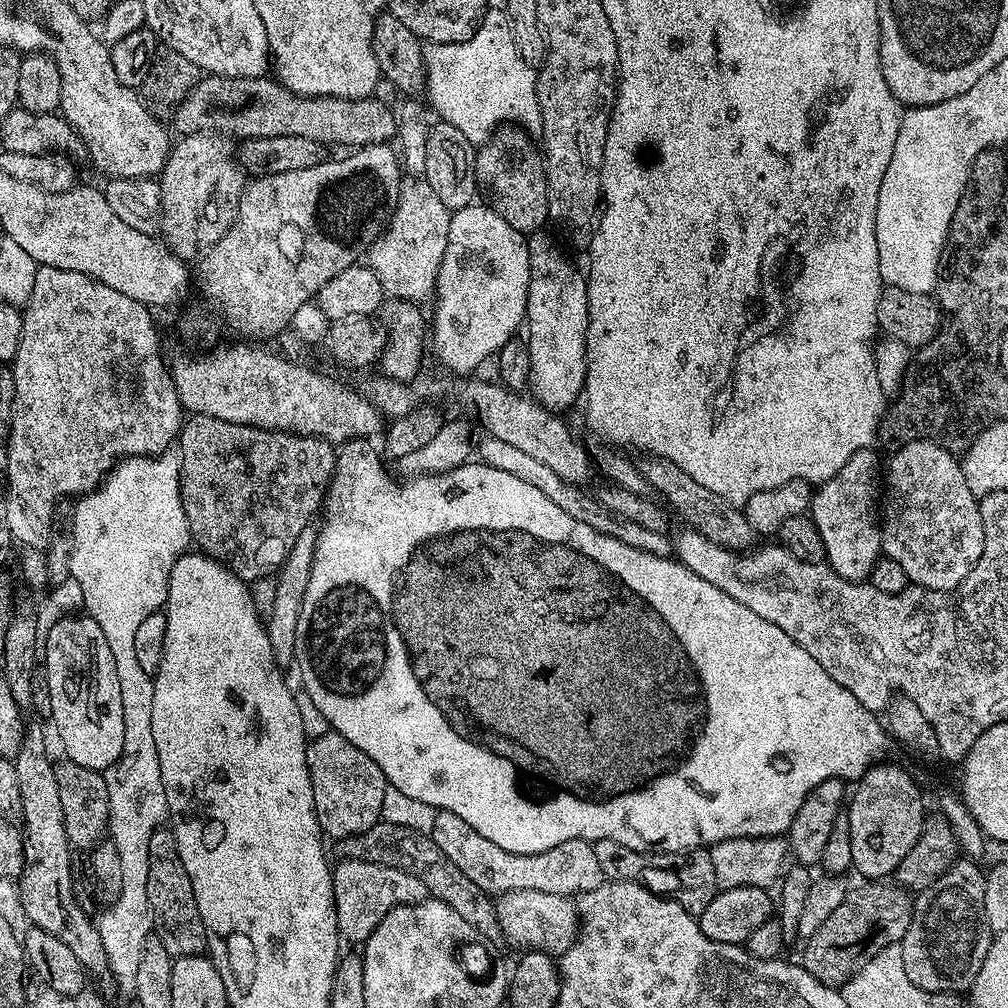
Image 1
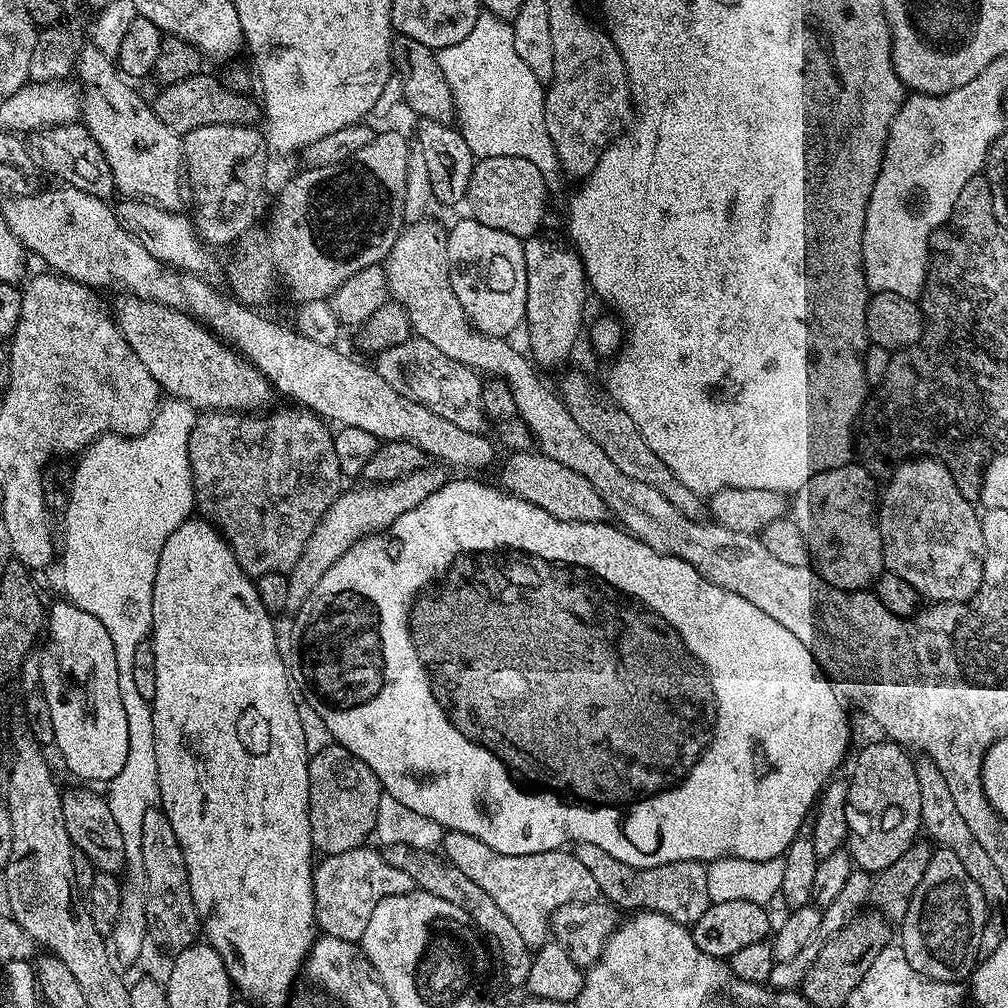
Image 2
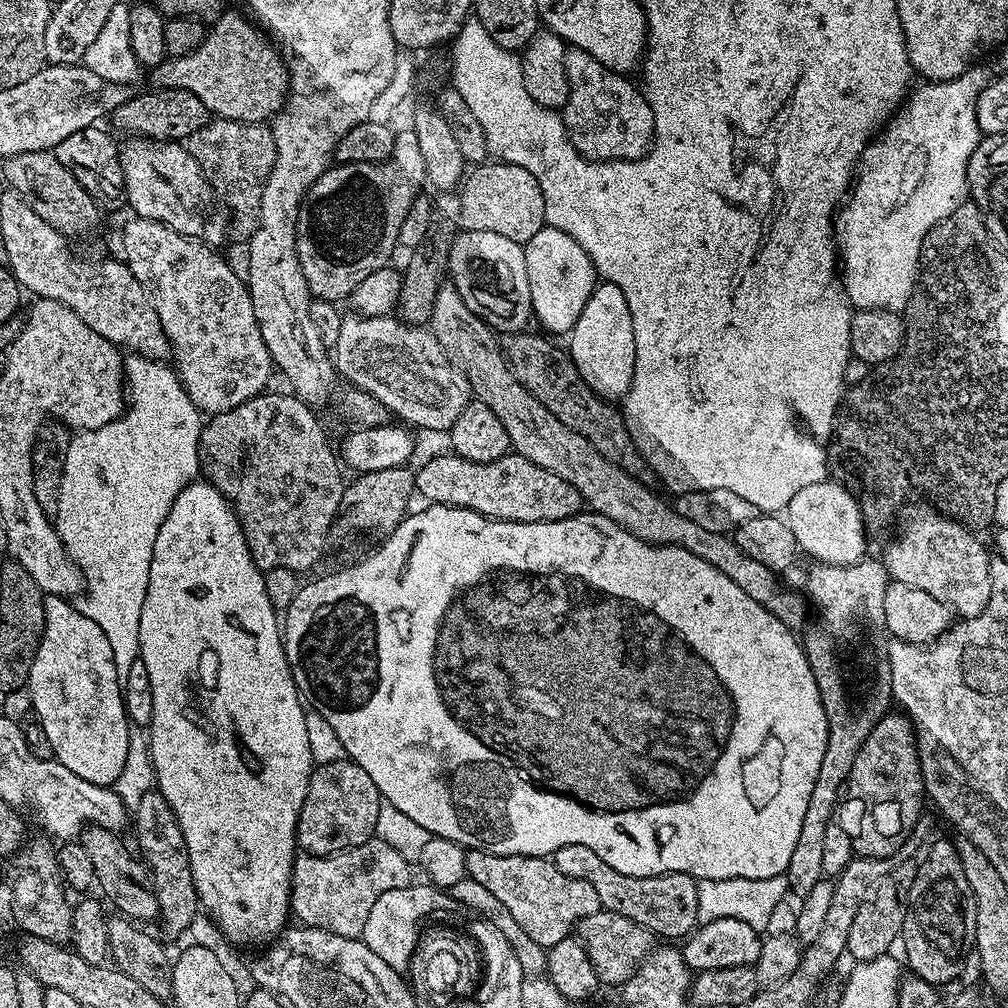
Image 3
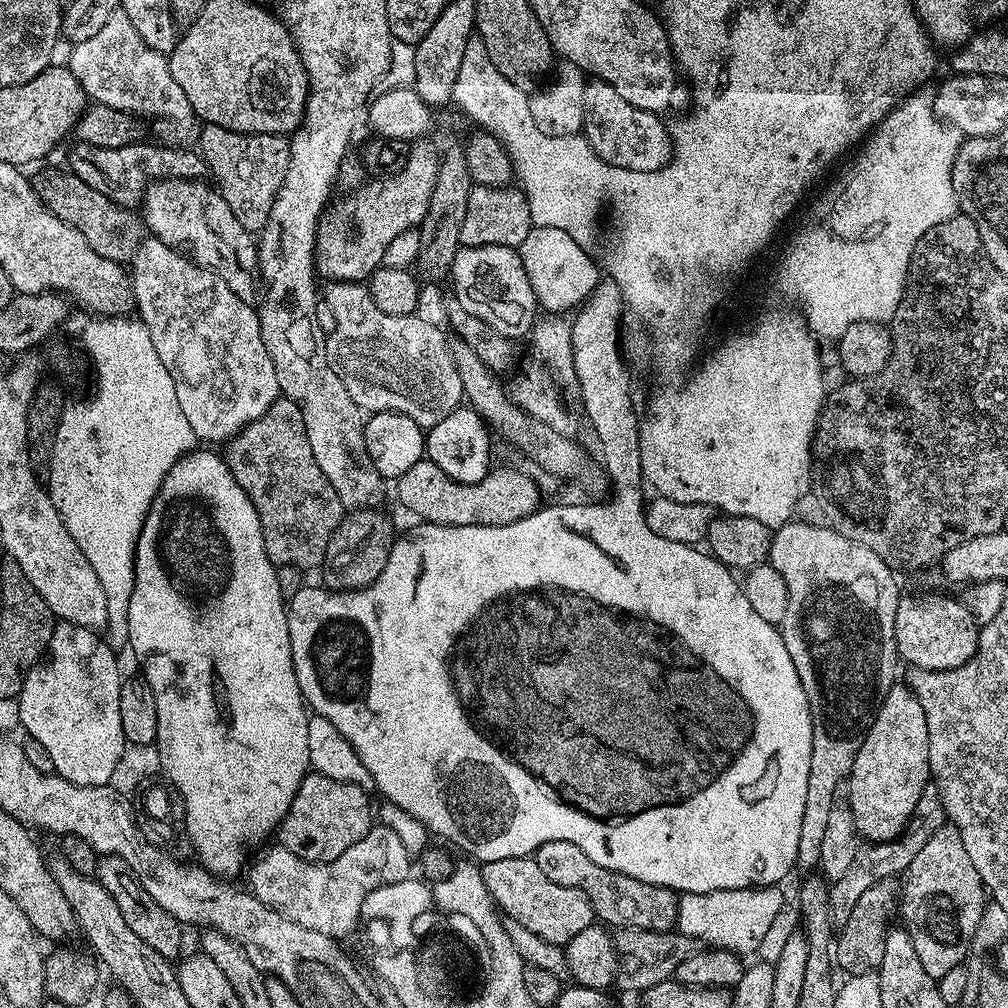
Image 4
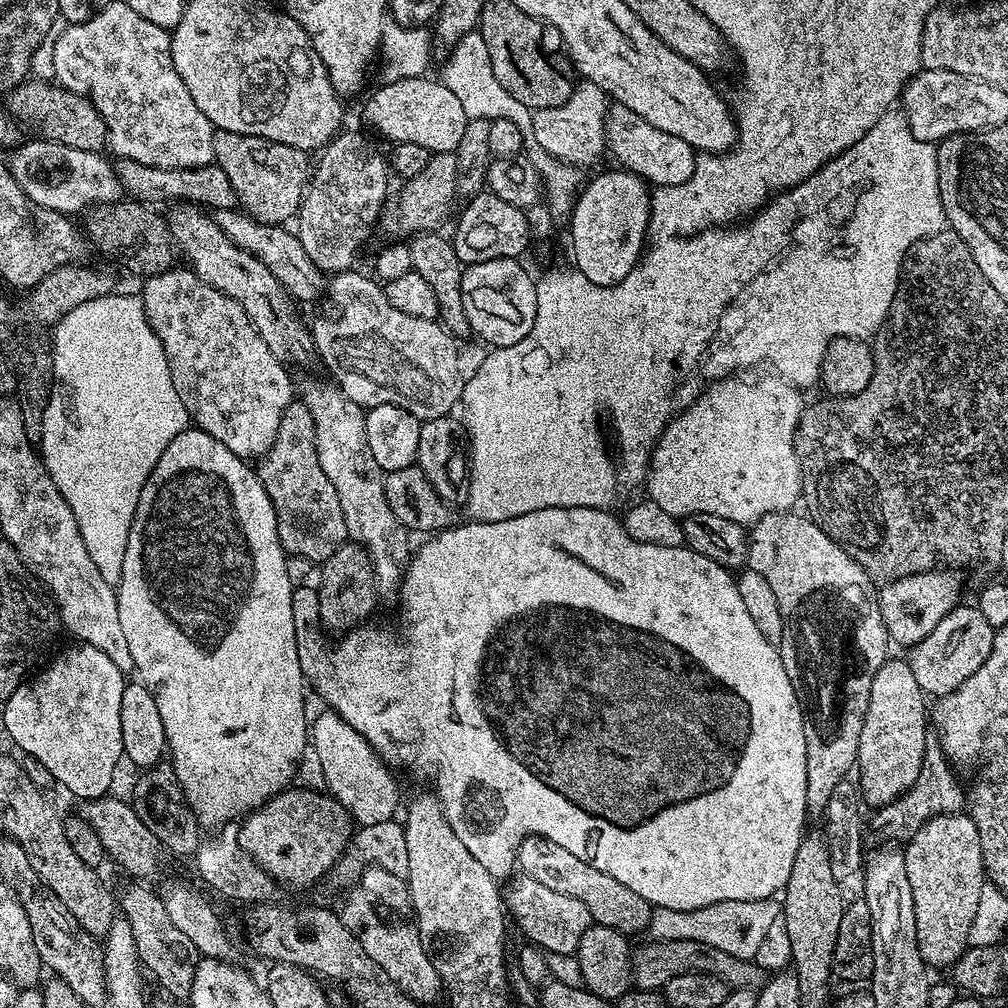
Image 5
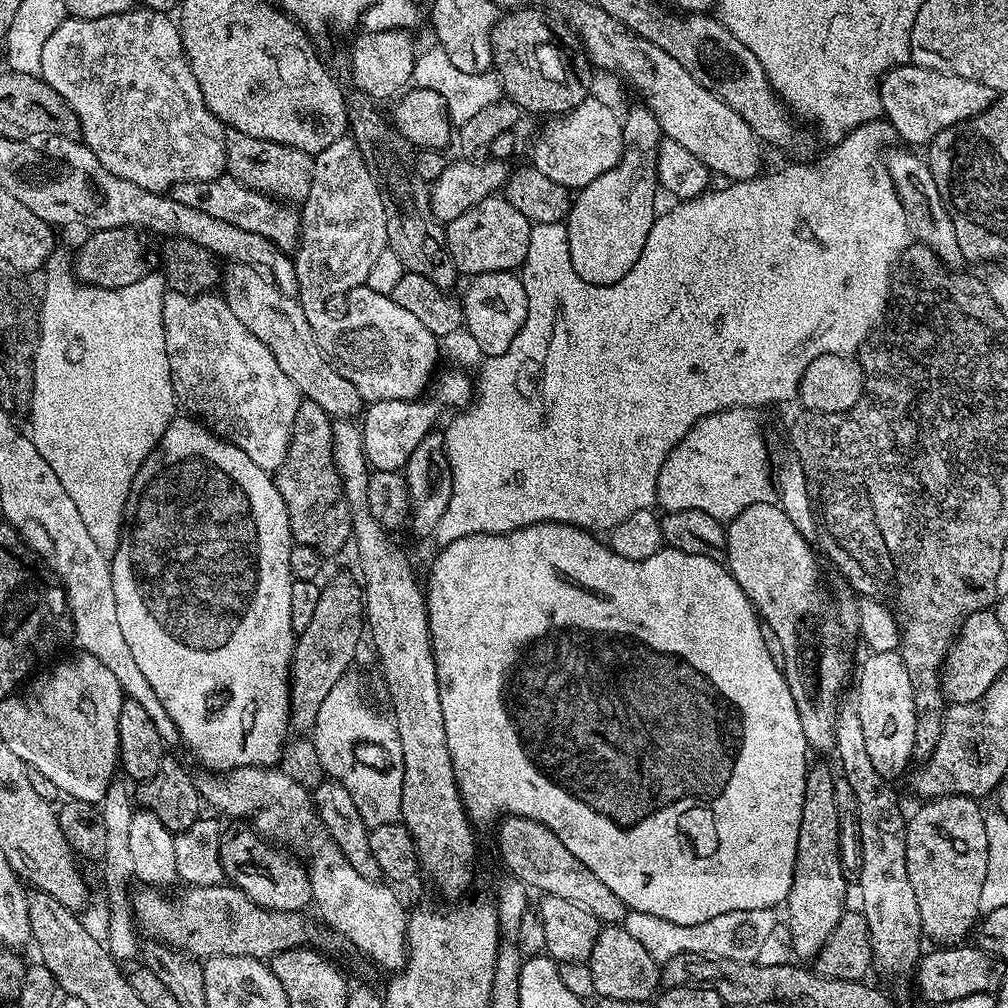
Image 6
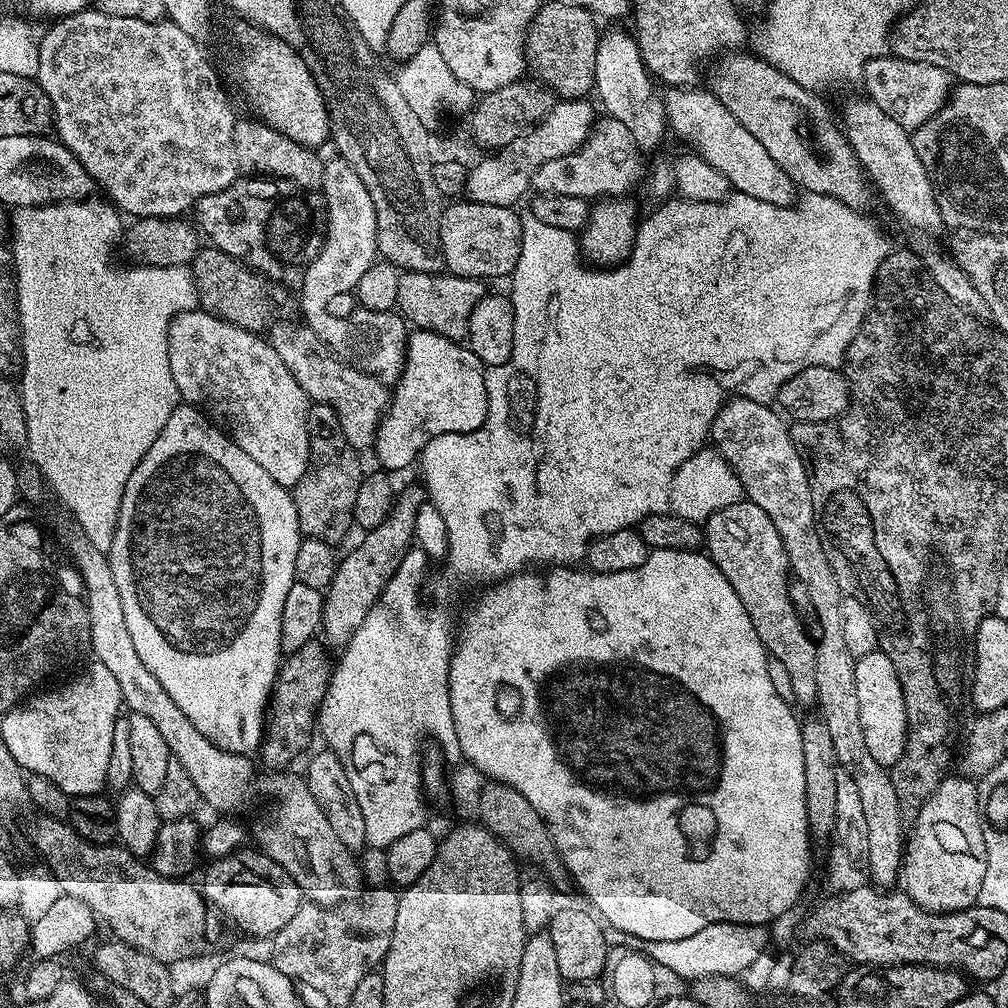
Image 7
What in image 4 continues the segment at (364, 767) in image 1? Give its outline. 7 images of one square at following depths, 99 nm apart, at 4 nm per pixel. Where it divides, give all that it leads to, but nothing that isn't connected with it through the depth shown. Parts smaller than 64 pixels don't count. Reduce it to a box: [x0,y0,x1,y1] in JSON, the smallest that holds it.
[279,771,374,864]

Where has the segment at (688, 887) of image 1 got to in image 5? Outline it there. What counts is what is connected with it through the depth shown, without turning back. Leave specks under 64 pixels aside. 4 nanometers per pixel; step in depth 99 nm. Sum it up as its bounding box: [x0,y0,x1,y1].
[516,836,654,937]

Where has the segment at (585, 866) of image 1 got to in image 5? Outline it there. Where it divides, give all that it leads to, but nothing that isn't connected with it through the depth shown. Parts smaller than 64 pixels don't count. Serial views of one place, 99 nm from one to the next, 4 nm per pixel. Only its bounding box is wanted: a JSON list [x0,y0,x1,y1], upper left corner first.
[502,874,593,953]

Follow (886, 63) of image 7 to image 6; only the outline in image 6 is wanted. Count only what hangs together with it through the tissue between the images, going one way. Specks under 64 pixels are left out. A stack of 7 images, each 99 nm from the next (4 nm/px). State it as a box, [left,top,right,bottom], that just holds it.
[880,63,994,145]

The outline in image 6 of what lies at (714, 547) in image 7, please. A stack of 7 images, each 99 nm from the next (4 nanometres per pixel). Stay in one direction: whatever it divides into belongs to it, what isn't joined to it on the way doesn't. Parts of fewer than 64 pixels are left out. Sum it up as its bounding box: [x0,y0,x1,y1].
[726,502,858,753]

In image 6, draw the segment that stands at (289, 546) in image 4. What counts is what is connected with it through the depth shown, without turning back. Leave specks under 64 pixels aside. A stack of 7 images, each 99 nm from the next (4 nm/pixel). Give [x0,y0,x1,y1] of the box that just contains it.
[274,399,352,558]

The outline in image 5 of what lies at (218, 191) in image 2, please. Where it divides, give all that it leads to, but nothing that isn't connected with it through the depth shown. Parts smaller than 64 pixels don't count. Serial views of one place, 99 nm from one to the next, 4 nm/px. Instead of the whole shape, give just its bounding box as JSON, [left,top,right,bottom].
[214,131,310,225]

